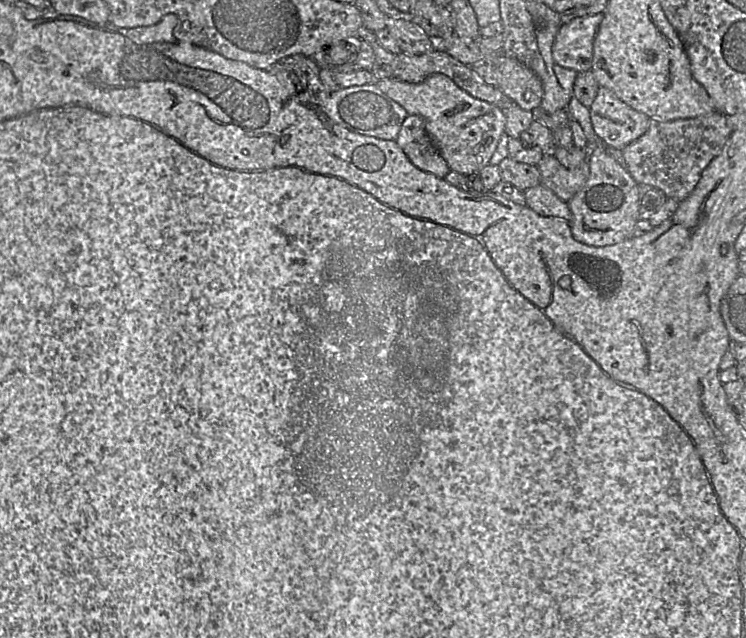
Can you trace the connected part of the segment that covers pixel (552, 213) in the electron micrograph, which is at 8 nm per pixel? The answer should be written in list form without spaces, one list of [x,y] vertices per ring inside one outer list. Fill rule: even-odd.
[[[543,185],[530,188],[525,193],[526,206],[541,216],[567,220],[571,224],[572,213],[568,203]]]

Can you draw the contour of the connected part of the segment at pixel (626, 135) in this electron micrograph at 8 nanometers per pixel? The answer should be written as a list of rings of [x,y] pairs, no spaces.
[[[599,87],[589,110],[593,130],[608,149],[621,149],[634,142],[651,123],[648,116],[634,110],[604,87]]]

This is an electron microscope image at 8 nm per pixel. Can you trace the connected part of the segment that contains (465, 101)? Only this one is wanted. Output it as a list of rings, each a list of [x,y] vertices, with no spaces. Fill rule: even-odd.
[[[441,73],[433,74],[421,83],[389,78],[378,80],[376,85],[409,115],[422,117],[431,142],[450,170],[469,176],[490,165],[491,157],[505,133],[506,117],[500,108],[474,98]]]

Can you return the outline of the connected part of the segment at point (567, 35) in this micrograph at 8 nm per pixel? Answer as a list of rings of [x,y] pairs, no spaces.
[[[604,13],[577,18],[561,26],[552,49],[555,63],[577,73],[592,67],[593,44]]]

